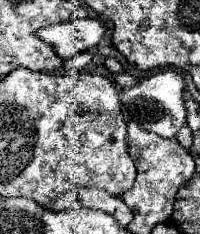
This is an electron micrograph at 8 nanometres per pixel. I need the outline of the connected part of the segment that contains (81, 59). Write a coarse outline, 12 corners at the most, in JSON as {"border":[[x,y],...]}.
{"border":[[82,52],[64,61],[67,70],[83,70],[88,66],[91,53]]}

